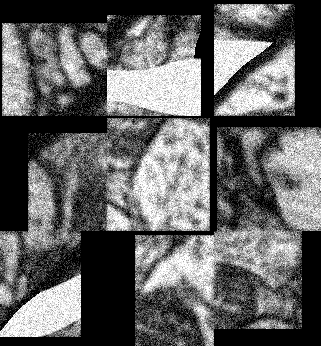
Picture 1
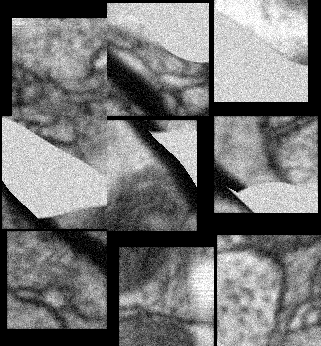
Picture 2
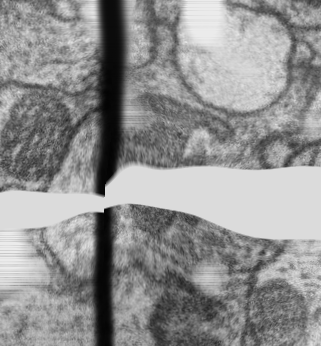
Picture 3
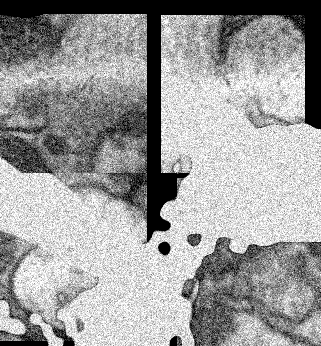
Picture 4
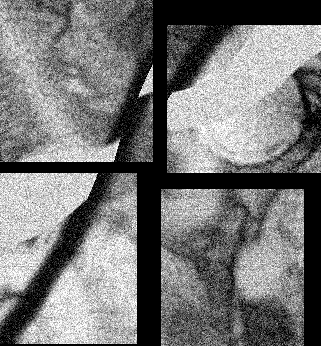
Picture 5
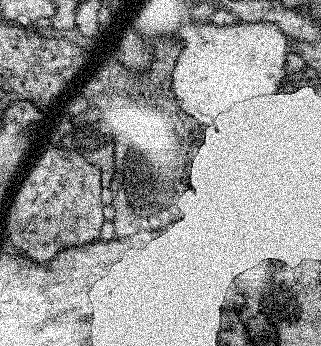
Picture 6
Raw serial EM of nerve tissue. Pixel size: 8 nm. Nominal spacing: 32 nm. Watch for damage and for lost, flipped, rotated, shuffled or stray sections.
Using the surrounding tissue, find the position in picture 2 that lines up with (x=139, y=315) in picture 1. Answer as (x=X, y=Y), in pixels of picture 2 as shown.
(x=172, y=327)

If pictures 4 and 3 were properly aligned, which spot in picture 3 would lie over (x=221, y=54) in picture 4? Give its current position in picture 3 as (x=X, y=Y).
(x=81, y=288)

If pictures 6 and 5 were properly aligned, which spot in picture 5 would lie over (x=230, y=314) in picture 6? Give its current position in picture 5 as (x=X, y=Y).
(x=214, y=335)

